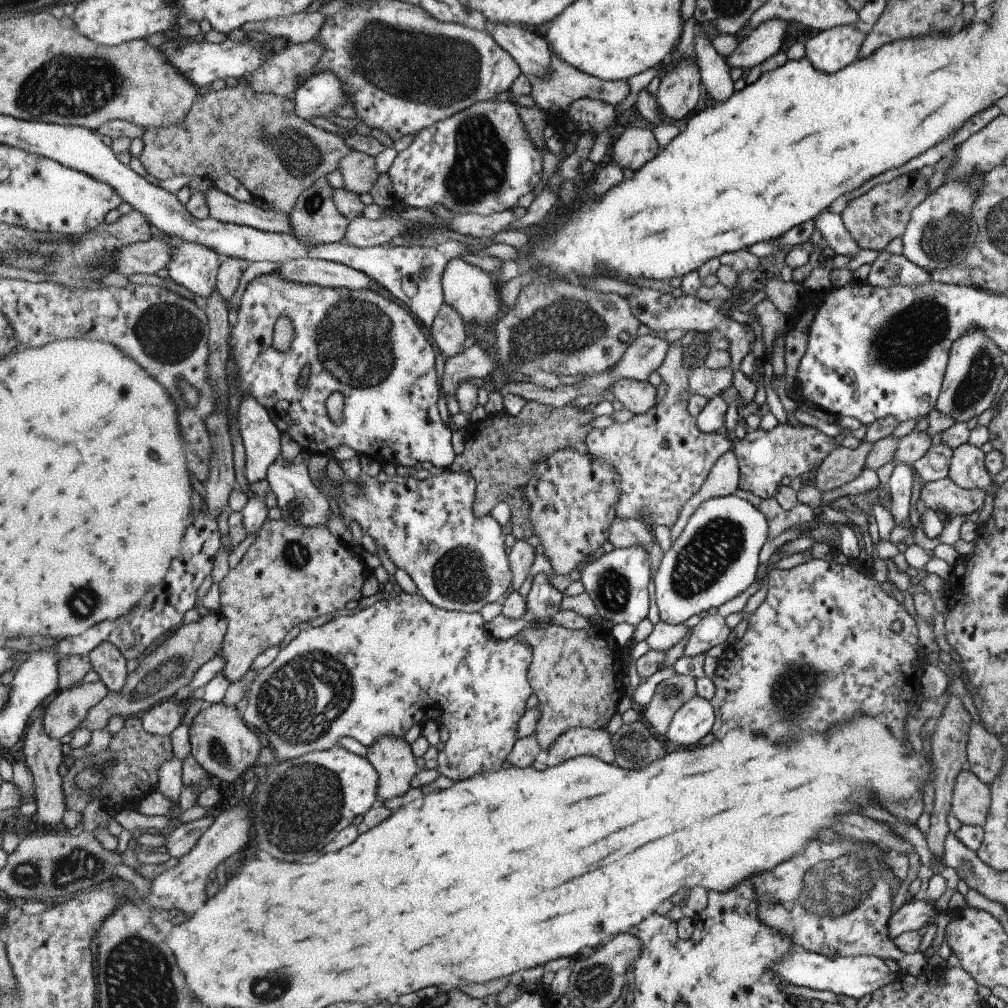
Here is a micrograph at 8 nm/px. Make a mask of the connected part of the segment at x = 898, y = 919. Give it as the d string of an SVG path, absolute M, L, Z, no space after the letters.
M923 898L901 906L893 916L887 920L887 936L895 940L899 934L905 932L919 932L921 928L927 926L927 922L937 916L933 902L925 902Z

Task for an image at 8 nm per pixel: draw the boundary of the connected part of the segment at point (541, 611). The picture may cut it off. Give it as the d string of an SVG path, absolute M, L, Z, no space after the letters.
M547 574L535 576L533 588L527 596L527 616L529 620L543 620L553 618L559 614L559 604L563 600L563 594L549 582Z

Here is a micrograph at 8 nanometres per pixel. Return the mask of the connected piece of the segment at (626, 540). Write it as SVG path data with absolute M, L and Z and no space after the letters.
M615 518L611 524L611 538L609 546L611 548L631 548L631 546L641 546L645 552L653 546L653 534L651 528L645 526L639 520L621 520Z

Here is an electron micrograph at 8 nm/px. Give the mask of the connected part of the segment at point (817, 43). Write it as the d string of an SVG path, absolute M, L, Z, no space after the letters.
M835 26L805 42L805 58L817 72L835 74L857 60L863 40L865 34L861 34L857 26Z

